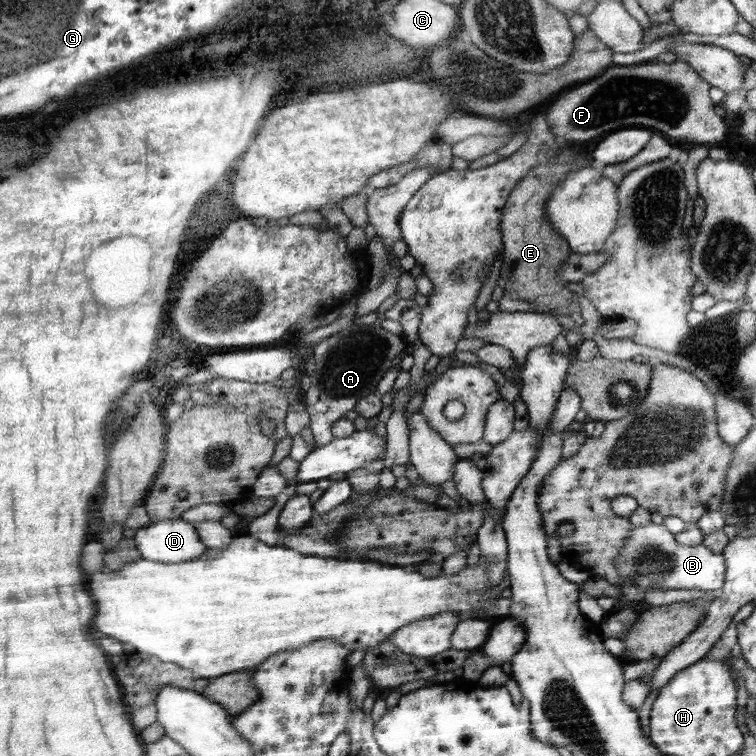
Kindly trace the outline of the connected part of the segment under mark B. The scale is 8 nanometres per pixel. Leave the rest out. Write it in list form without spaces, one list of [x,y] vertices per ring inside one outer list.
[[[655,523],[634,527],[631,535],[627,536],[627,541],[623,544],[619,555],[614,559],[614,564],[621,575],[621,583],[618,584],[620,588],[628,578],[638,585],[640,598],[636,602],[643,601],[648,589],[694,589],[718,592],[725,584],[725,572],[728,570],[725,556],[722,553],[716,554],[702,543],[699,545],[681,544],[676,539],[675,533],[670,532],[664,524],[656,525]]]

